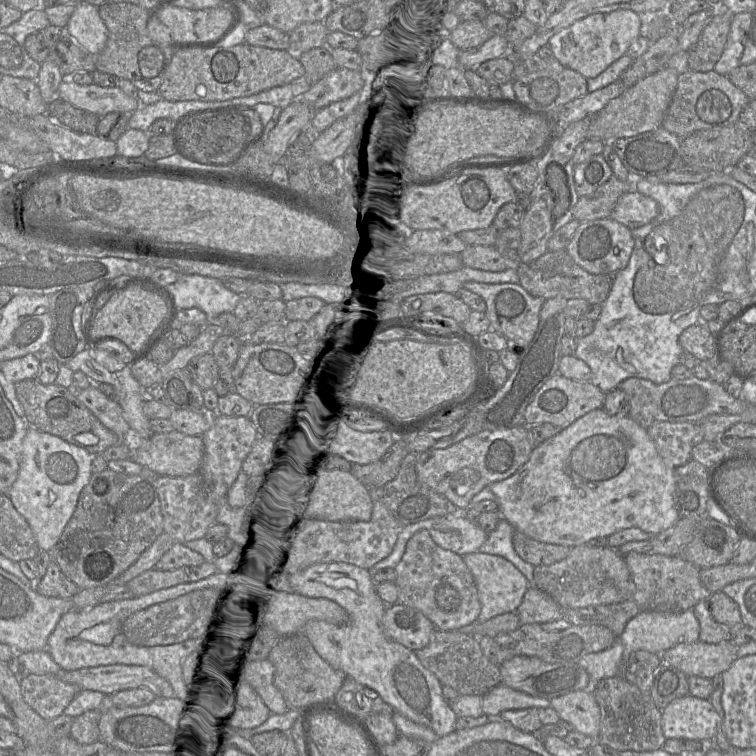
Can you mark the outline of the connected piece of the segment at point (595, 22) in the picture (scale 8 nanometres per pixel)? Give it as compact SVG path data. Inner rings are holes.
M618 9L590 14L552 36L548 45L553 57L586 79L595 78L614 61L626 54L631 43L640 36L642 16L632 10Z

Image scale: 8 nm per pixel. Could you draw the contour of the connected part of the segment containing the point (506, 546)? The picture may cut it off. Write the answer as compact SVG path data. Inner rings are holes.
M500 518L496 528L488 533L486 541L480 546L479 552L501 556L510 561L531 582L534 567L525 562L513 547L514 527L504 518Z

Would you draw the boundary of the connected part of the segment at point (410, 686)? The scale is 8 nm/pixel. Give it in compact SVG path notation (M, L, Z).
M337 562L303 566L275 578L289 578L291 593L294 595L326 598L347 612L349 619L345 624L312 620L300 630L318 655L331 667L374 690L394 711L416 724L432 729L438 737L456 730L458 716L443 697L442 685L437 677L421 664L414 651L391 640L385 633L385 604L376 593L369 570Z

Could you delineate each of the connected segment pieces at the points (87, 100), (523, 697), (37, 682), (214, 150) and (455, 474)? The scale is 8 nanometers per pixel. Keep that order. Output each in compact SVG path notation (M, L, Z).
M64 79L59 85L58 96L73 106L98 117L111 112L131 114L140 107L137 98L128 96L117 86L78 85L70 79Z
M502 683L482 696L483 715L490 718L497 718L501 712L506 710L530 707L548 708L550 707L550 700L529 695Z
M28 674L20 677L25 702L46 721L63 714L80 689L54 674Z
M226 106L188 113L175 122L173 137L177 153L202 164L228 161L243 142L263 132L259 114L250 107Z
M526 425L500 430L484 430L447 448L430 449L420 453L416 463L417 478L421 484L444 495L462 512L469 507L472 498L482 489L512 476L529 460L531 452L536 446L529 427Z

